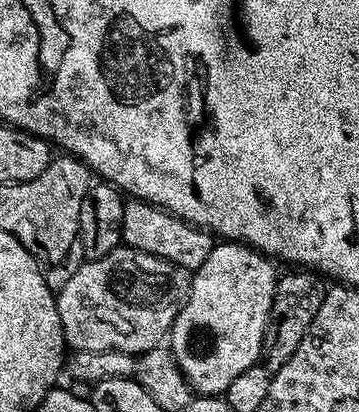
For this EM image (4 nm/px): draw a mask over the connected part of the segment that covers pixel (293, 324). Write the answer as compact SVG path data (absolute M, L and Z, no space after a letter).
M292 269L289 275L281 274L276 280L276 296L266 321L266 329L262 337L262 366L270 373L282 369L290 357L294 357L294 349L302 345L302 337L306 337L306 329L310 329L310 321L314 321L314 313L322 306L326 283L319 274L307 269Z

